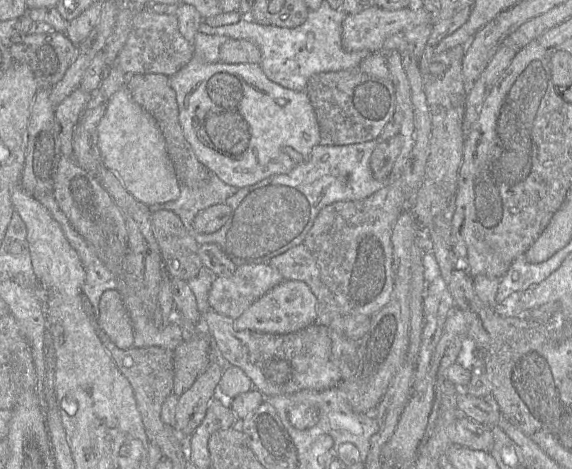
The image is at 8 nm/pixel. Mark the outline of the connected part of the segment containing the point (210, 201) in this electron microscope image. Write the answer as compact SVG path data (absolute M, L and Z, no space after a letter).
M209 173L208 184L202 189L192 189L185 185L180 186L180 196L177 200L149 206L150 212L170 210L189 220L193 227L195 216L217 204L224 204L225 200L235 194L238 188L228 185L215 174Z

